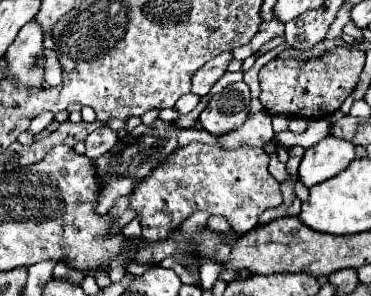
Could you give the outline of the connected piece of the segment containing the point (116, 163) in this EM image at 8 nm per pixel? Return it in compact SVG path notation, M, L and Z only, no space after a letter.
M155 120L151 126L139 124L123 140L119 140L111 152L107 152L105 156L95 160L97 178L101 184L97 214L107 214L111 210L111 206L117 202L117 198L131 194L135 182L141 182L143 178L147 178L161 164L161 160L165 156L169 156L177 150L177 132L181 132L181 128L173 126L173 122Z

